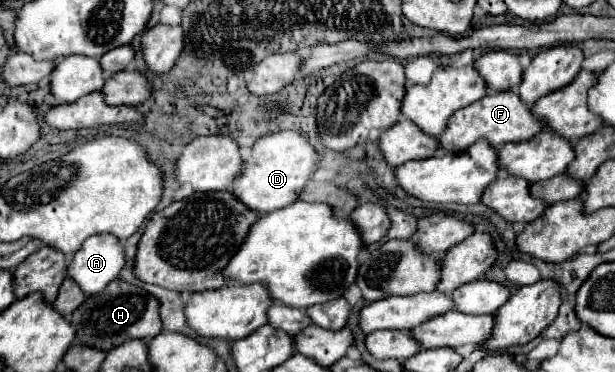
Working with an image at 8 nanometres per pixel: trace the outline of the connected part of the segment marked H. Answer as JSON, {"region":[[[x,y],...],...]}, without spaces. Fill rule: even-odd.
{"region":[[[116,278],[98,296],[96,294],[88,296],[86,302],[72,314],[70,322],[76,326],[76,338],[82,344],[98,350],[112,350],[124,344],[126,340],[132,338],[150,340],[162,332],[160,300],[150,292],[146,292],[144,288],[128,284],[122,278]]]}

